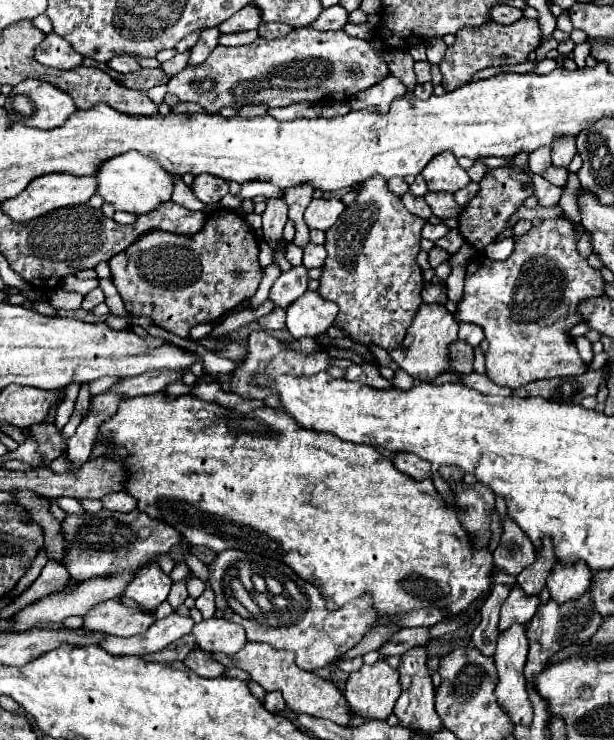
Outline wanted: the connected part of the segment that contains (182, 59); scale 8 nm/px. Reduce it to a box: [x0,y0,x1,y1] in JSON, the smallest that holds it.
[160,52,188,74]

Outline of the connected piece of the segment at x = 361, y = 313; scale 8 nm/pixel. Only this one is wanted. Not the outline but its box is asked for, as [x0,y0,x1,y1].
[320,176,424,350]

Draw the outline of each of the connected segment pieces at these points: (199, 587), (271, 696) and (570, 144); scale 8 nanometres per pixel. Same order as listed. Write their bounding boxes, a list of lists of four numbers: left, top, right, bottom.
[[184,574,204,598],[264,692,286,714],[552,138,576,168]]

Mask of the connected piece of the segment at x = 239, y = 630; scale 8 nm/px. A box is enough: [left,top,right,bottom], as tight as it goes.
[192,618,248,656]

